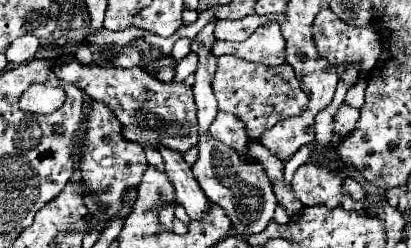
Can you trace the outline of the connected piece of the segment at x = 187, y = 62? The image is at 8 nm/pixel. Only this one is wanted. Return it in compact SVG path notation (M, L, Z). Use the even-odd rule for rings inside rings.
M189 53L185 59L179 61L177 71L175 71L175 79L173 79L173 81L183 81L187 75L195 73L195 69L197 69L197 55Z

